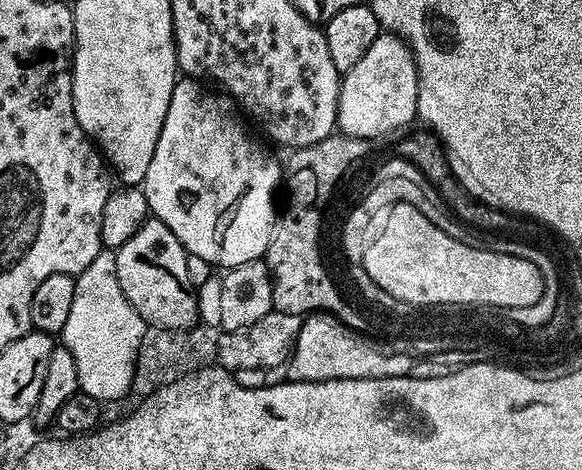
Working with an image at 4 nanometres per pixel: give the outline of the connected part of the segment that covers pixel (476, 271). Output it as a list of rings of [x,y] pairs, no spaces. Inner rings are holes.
[[[395,205],[389,214],[385,226],[380,227],[377,239],[364,251],[362,266],[381,287],[381,291],[389,291],[397,299],[414,305],[444,305],[445,303],[469,303],[487,307],[496,305],[499,311],[507,308],[530,307],[544,297],[543,275],[529,259],[515,258],[513,255],[494,253],[491,250],[481,250],[469,247],[453,235],[445,235],[441,227],[433,227],[417,207]]]

